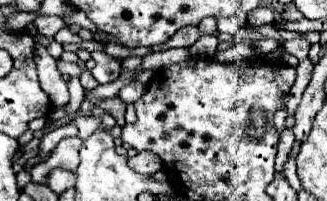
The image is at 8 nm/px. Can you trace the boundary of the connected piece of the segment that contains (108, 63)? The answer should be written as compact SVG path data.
M94 51L92 59L98 63L92 69L92 75L94 75L94 79L98 79L99 84L116 81L120 77L122 67L120 67L120 63L116 59L112 59L112 57L108 57L106 53L100 53L100 51Z

